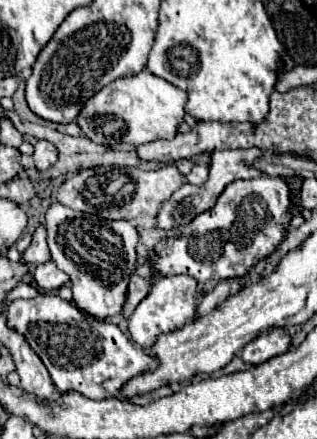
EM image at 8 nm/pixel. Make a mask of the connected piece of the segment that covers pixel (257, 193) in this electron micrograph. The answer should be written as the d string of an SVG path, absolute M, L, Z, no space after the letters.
M262 175L234 181L224 189L210 211L198 215L194 223L182 229L182 237L174 239L174 243L168 239L156 247L154 273L192 275L202 285L204 293L224 279L242 277L280 245L292 217L288 215L288 207L290 189L282 177Z

